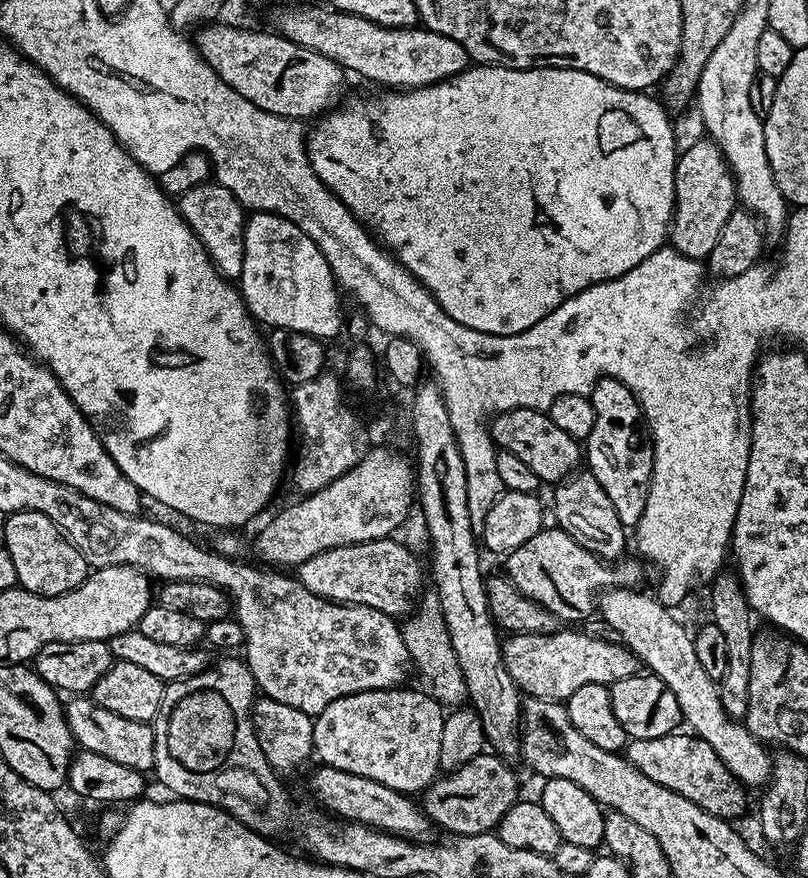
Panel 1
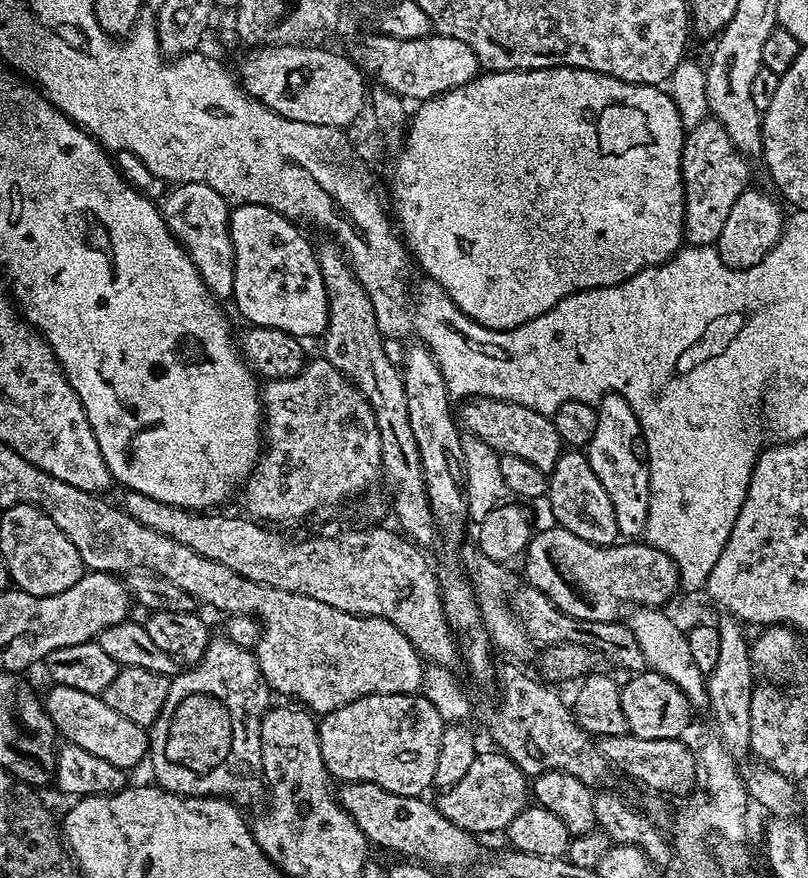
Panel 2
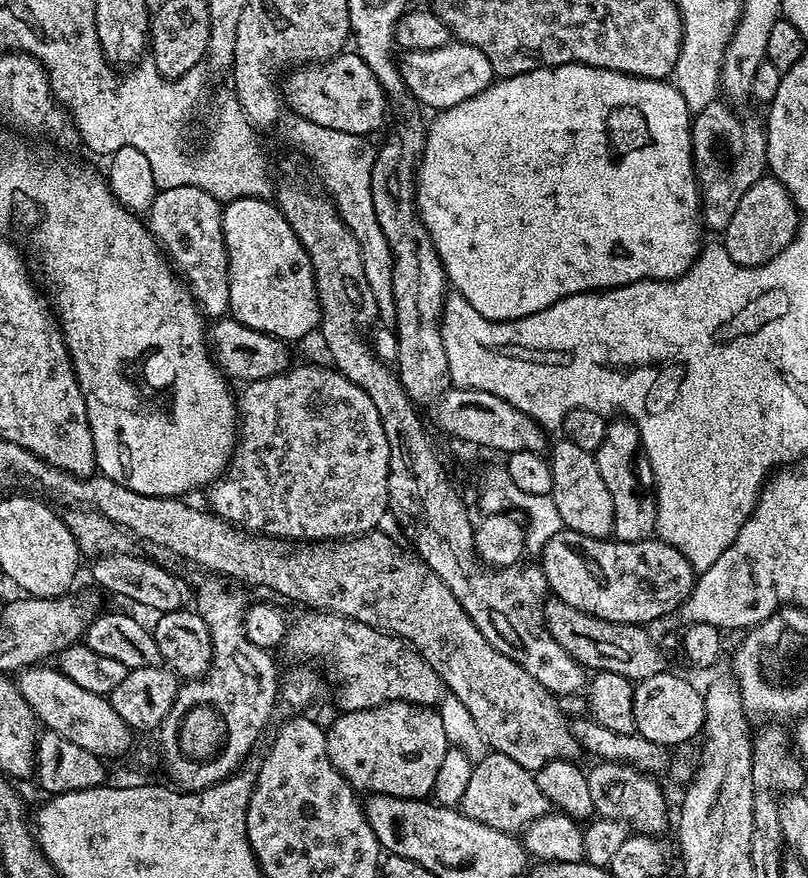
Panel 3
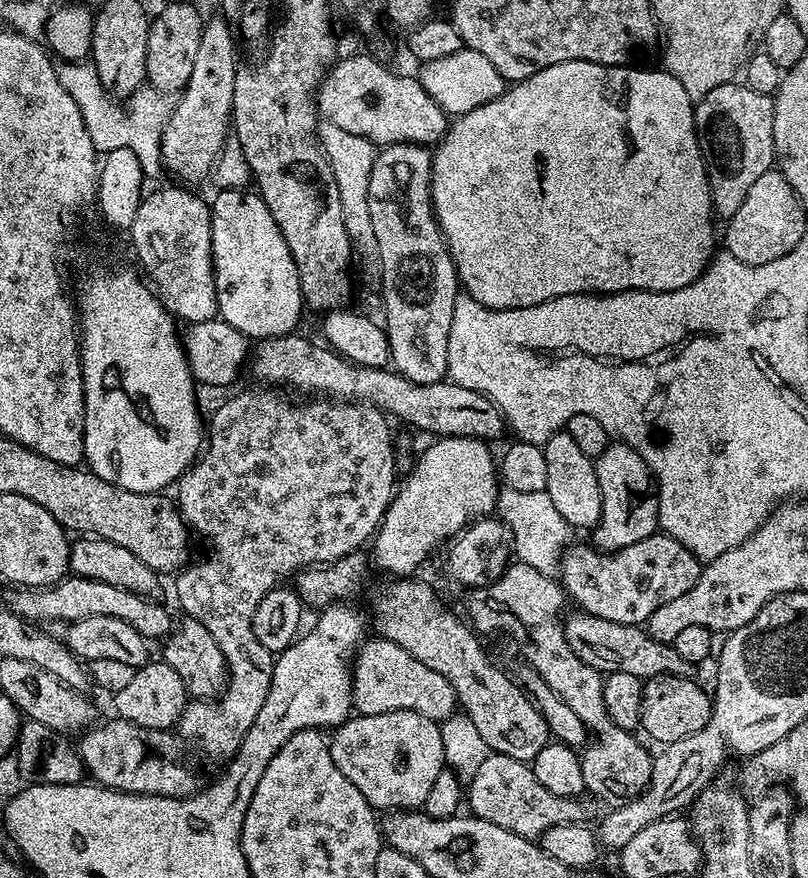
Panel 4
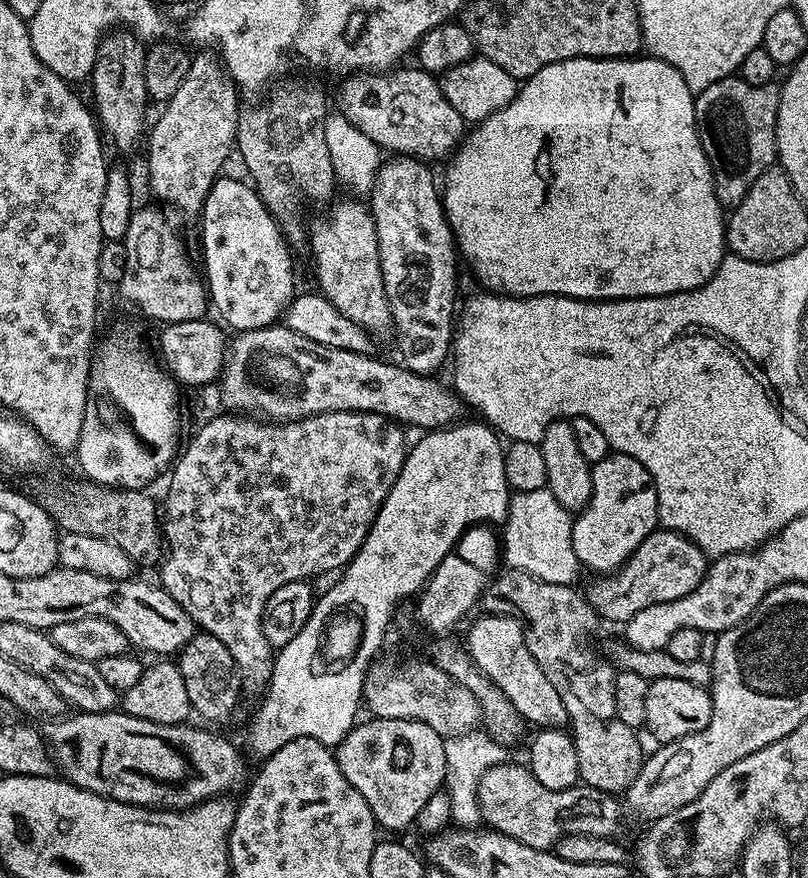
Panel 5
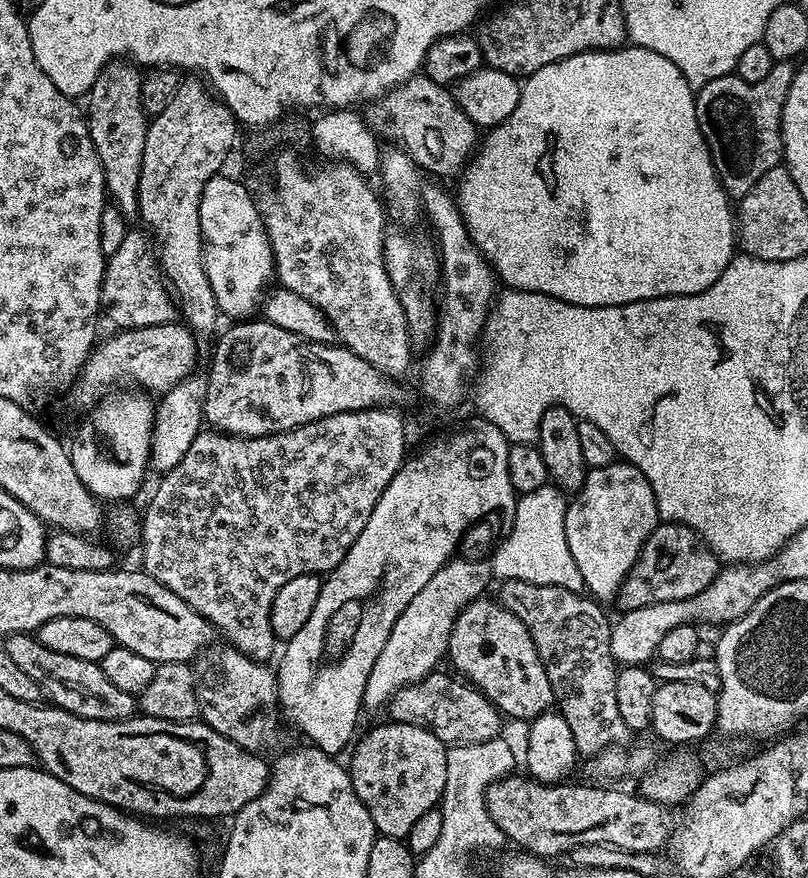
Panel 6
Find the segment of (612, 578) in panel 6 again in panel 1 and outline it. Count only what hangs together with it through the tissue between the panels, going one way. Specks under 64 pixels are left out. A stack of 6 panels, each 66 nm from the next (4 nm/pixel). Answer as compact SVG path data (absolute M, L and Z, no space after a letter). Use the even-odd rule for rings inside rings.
M611 378L600 380L592 387L590 399L594 406L594 430L586 441L586 464L593 478L606 490L606 498L614 502L614 510L618 510L618 518L624 523L625 529L635 529L636 523L642 518L642 510L646 506L648 487L652 481L652 445L646 431L644 410L636 400L633 392L622 382Z

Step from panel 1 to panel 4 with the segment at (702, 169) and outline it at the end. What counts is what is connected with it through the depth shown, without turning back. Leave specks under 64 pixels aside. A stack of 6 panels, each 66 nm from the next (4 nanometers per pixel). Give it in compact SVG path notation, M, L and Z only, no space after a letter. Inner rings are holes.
M729 82L722 86L714 86L710 94L703 96L695 105L696 137L702 150L702 158L708 175L712 210L721 221L726 222L742 206L742 201L750 191L750 186L762 174L770 171L774 164L774 100L766 94L758 94L758 90L750 90L743 82Z

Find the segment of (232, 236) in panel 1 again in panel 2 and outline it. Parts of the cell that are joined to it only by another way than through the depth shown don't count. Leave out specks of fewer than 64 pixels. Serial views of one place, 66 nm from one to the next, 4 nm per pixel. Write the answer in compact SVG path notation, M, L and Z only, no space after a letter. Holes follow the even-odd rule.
M204 182L177 184L173 192L162 203L164 221L176 240L188 251L196 269L206 282L206 286L217 298L231 297L234 290L234 258L236 251L232 245L230 227L230 205L228 201Z

